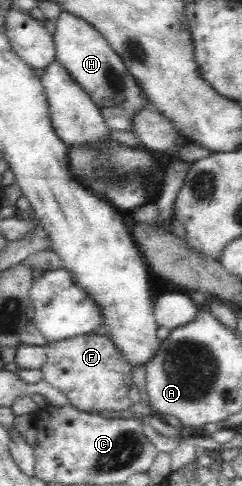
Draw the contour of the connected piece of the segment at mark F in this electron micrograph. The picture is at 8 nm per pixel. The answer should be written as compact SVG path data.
M101 334L77 335L47 343L47 362L41 369L43 380L62 391L77 411L129 411L129 385L133 384L134 366L117 350L117 344Z

